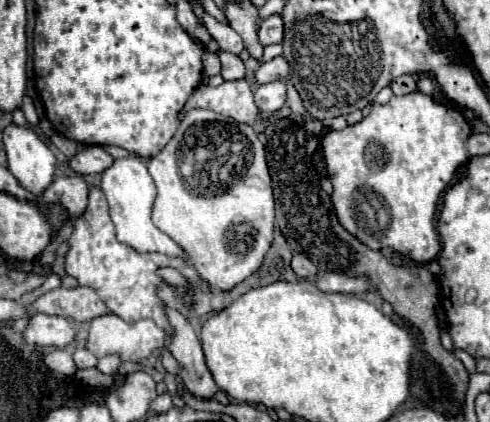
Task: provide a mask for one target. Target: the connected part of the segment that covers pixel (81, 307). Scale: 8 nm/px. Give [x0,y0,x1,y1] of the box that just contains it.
[31,286,109,322]

